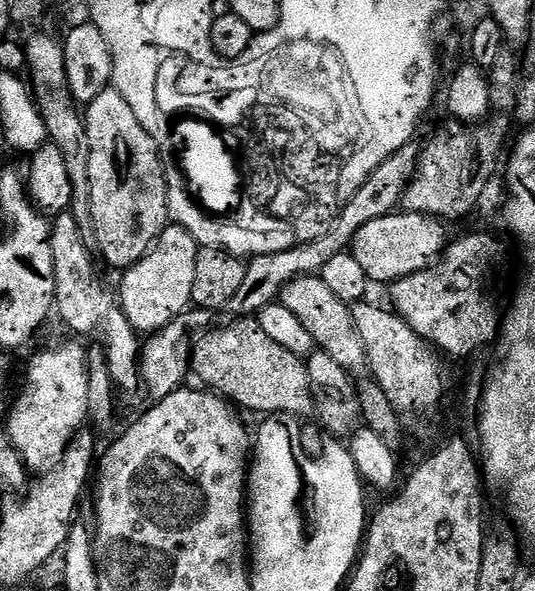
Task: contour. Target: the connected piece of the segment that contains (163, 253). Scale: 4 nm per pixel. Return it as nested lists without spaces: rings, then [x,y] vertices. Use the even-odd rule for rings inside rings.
[[[169,224],[153,243],[148,254],[128,267],[121,278],[121,311],[127,316],[133,329],[148,336],[155,330],[162,330],[190,309],[193,297],[191,288],[195,284],[195,260],[198,242],[184,227]]]

